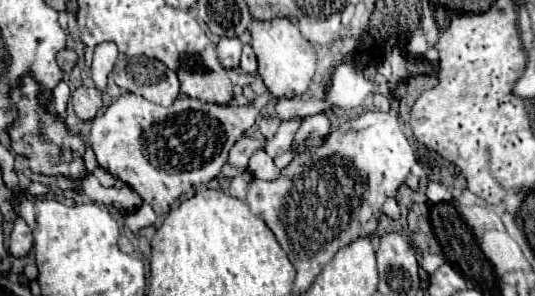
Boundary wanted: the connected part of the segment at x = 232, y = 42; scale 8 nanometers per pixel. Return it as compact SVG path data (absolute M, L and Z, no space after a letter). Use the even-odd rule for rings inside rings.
M220 37L218 41L218 59L226 69L234 69L240 63L242 43L238 37Z

